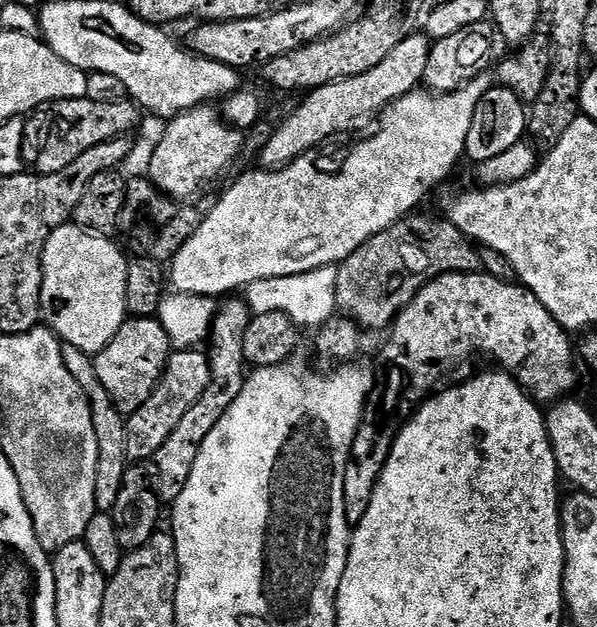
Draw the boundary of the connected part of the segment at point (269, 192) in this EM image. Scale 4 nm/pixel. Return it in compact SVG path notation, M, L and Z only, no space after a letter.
M480 75L473 78L468 85L463 86L462 89L455 89L452 93L440 93L436 95L431 91L416 91L414 93L406 93L401 99L397 99L394 105L387 106L386 109L382 110L381 118L383 117L383 126L380 127L379 130L376 131L375 134L372 135L368 141L363 141L359 146L356 147L355 150L352 151L351 154L347 157L347 162L344 163L343 166L340 167L339 173L315 173L315 161L314 156L308 155L305 157L299 157L295 161L290 161L289 164L283 166L281 169L265 169L262 167L256 167L252 173L243 173L239 178L236 179L235 182L232 183L231 186L228 187L227 190L224 191L223 194L219 197L219 202L216 203L215 206L212 207L211 210L206 210L203 221L197 226L195 229L195 234L186 241L185 244L181 247L181 251L177 251L177 255L173 258L169 265L169 285L175 293L192 293L193 295L197 295L198 297L214 297L216 299L222 298L224 295L231 295L234 289L239 289L239 291L246 290L247 286L252 285L255 281L260 281L261 279L273 279L274 277L288 277L289 275L301 275L302 273L308 273L309 271L313 271L314 269L319 269L323 265L333 265L338 266L344 259L346 259L349 255L353 255L353 251L357 251L357 247L361 247L361 243L365 243L372 237L373 235L377 235L381 231L385 231L389 227L393 227L399 221L403 220L404 217L414 214L416 212L415 209L419 204L422 203L423 200L426 199L427 196L431 193L431 188L434 187L438 181L443 181L447 176L451 173L451 168L454 167L455 164L459 161L459 156L462 158L467 151L467 136L469 135L469 127L473 123L473 115L475 114L475 108L478 107L480 99L486 95L489 82L485 79L486 76Z

